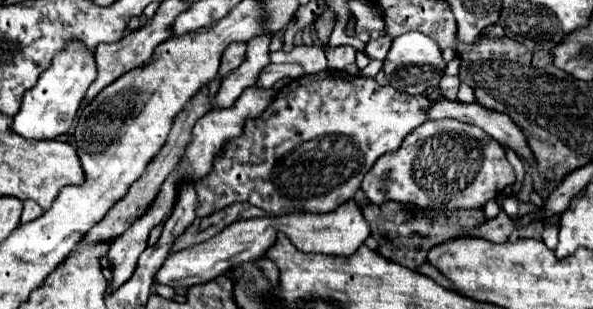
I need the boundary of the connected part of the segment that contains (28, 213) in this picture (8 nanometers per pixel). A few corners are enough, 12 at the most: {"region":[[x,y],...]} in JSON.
{"region":[[24,201],[22,223],[42,215],[42,207],[34,201]]}

